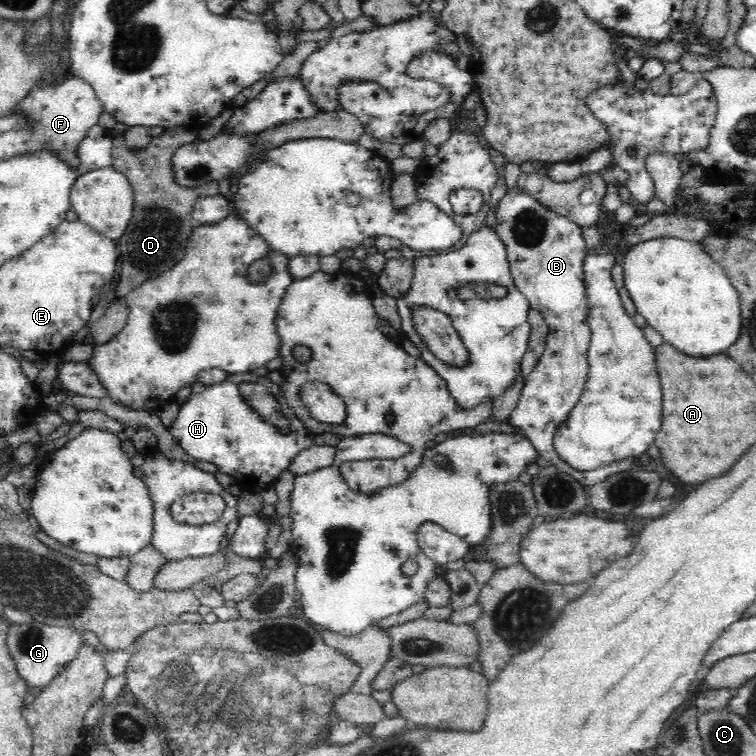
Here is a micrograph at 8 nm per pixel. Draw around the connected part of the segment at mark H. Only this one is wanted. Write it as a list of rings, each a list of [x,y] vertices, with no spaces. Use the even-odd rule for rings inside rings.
[[[241,373],[229,374],[224,382],[208,385],[204,391],[190,394],[190,398],[180,407],[169,431],[176,444],[184,448],[194,461],[206,460],[216,464],[220,472],[229,474],[240,485],[252,491],[274,484],[280,474],[290,468],[296,454],[313,445],[312,438],[315,435],[296,417],[279,384],[270,381],[268,376],[255,377]],[[248,378],[253,378],[270,388],[284,417],[290,421],[288,434],[282,434],[279,428],[264,422],[242,398],[238,385]]]

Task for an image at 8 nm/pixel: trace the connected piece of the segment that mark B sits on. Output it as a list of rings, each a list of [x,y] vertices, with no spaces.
[[[516,186],[508,189],[499,202],[495,231],[505,244],[515,285],[529,300],[530,307],[542,313],[550,330],[544,352],[528,374],[516,408],[509,414],[509,424],[517,426],[541,456],[586,488],[612,474],[638,468],[636,461],[626,458],[602,469],[576,470],[565,463],[554,448],[554,434],[568,420],[570,410],[582,397],[589,372],[591,330],[586,321],[588,301],[583,273],[588,247],[582,229]]]

